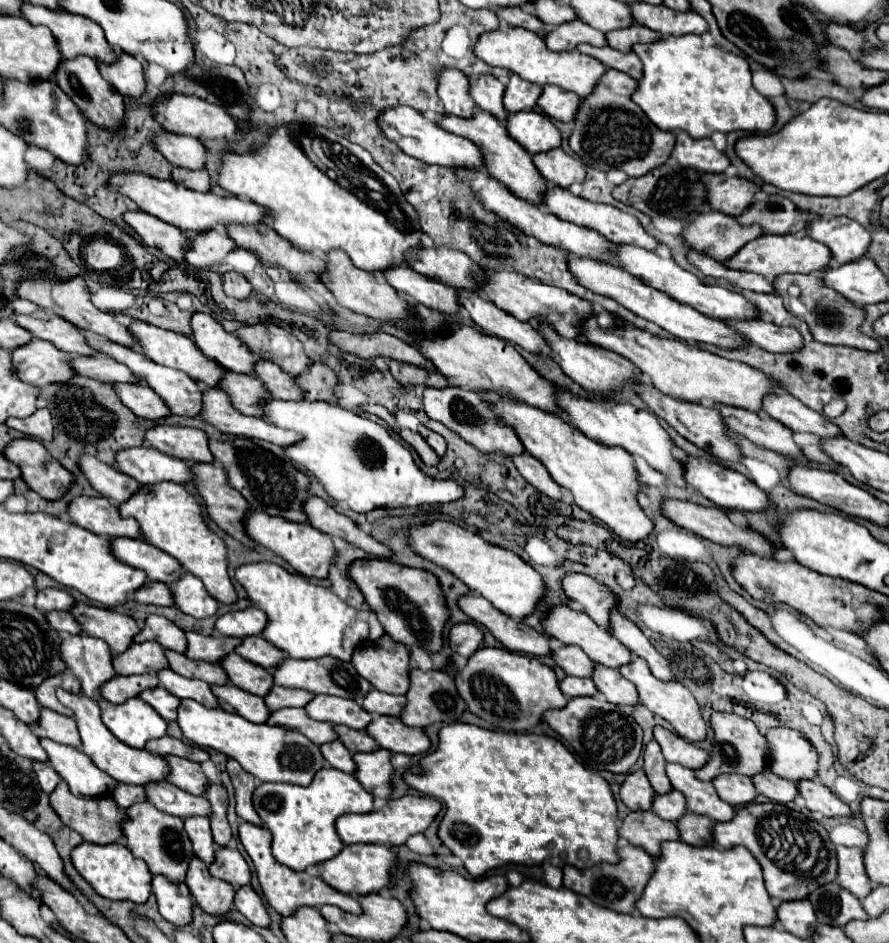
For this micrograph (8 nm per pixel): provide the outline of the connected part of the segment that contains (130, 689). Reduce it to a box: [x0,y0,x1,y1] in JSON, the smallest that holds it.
[100,675,158,703]

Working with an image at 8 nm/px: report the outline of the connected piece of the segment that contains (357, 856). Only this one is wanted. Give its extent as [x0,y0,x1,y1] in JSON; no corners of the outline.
[316,843,396,895]

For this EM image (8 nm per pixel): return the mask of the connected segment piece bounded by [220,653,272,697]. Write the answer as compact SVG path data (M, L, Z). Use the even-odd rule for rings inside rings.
M232 653L220 659L220 667L226 671L228 681L244 691L264 697L272 687L272 673L260 665L254 665L240 655Z

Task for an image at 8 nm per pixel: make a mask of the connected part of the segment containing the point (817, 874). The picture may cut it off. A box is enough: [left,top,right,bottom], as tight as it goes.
[712,803,836,901]

